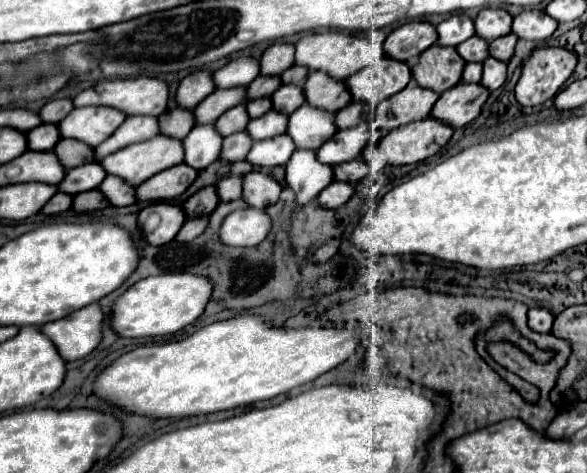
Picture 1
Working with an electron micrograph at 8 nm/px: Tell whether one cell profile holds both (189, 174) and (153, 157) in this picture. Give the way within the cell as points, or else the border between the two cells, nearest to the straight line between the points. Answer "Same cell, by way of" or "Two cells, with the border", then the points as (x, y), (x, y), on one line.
Two cells, with the border (135, 187), (146, 183), (146, 180), (149, 180), (152, 176), (183, 163)

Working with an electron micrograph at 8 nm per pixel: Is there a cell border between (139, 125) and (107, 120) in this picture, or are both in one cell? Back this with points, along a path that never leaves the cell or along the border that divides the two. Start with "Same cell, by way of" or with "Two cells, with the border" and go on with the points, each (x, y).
Two cells, with the border (94, 149), (102, 144), (104, 140), (107, 140), (118, 129), (118, 126), (124, 123), (127, 117)

